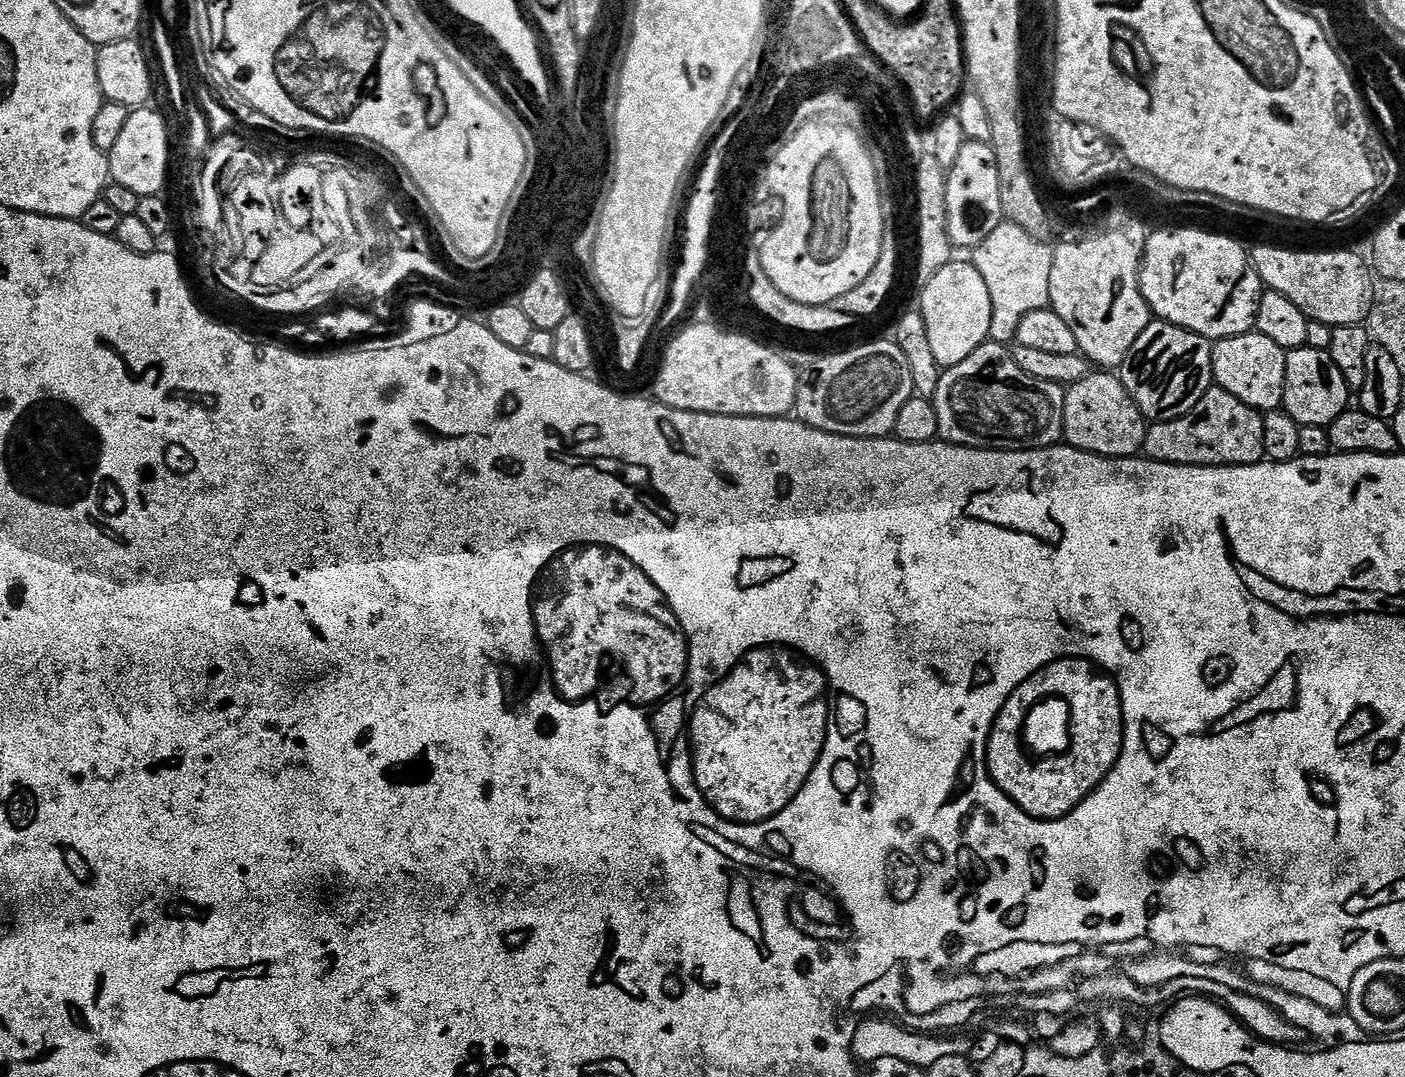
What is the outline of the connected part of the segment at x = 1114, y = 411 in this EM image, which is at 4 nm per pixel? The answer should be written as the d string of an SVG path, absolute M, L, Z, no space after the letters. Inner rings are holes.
M1092 370L1082 382L1071 385L1064 394L1064 440L1071 447L1096 456L1141 455L1149 425L1136 400L1126 390L1119 375L1108 370Z

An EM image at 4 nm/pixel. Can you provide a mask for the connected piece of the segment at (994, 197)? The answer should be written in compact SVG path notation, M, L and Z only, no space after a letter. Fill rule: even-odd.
M967 139L946 177L946 214L948 236L955 249L974 250L1005 223L1001 200L1001 172L997 154L990 142Z

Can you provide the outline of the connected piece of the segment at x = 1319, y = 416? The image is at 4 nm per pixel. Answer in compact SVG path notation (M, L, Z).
M1310 347L1294 348L1286 358L1286 386L1283 411L1290 414L1301 426L1327 428L1344 412L1349 411L1350 389L1342 370L1334 362L1331 351Z

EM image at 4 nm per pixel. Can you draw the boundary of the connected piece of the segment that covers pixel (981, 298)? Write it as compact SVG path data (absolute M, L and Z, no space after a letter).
M951 261L923 285L921 291L918 311L926 322L930 350L943 369L964 362L991 337L989 330L993 321L993 302L985 279L971 261Z

